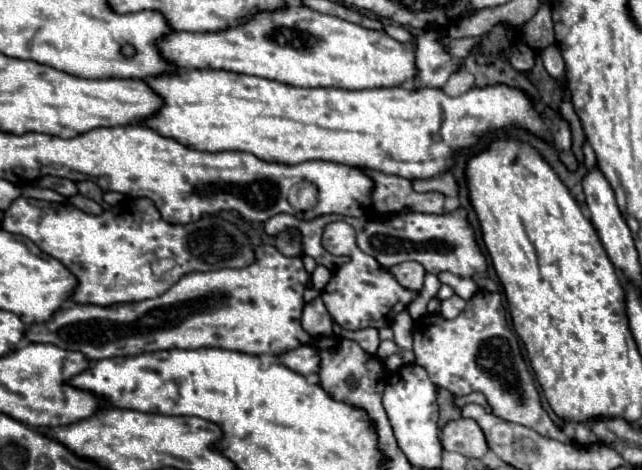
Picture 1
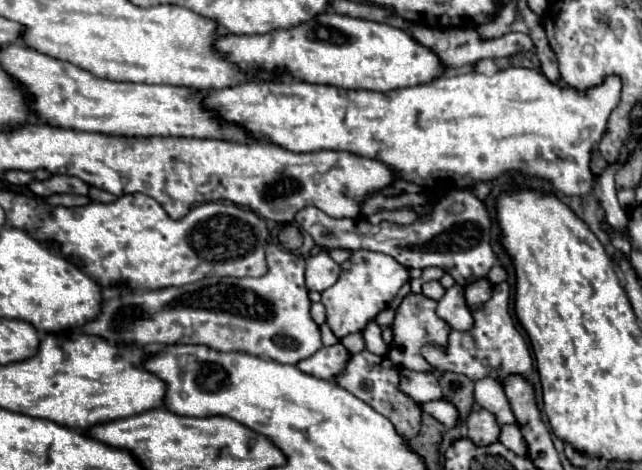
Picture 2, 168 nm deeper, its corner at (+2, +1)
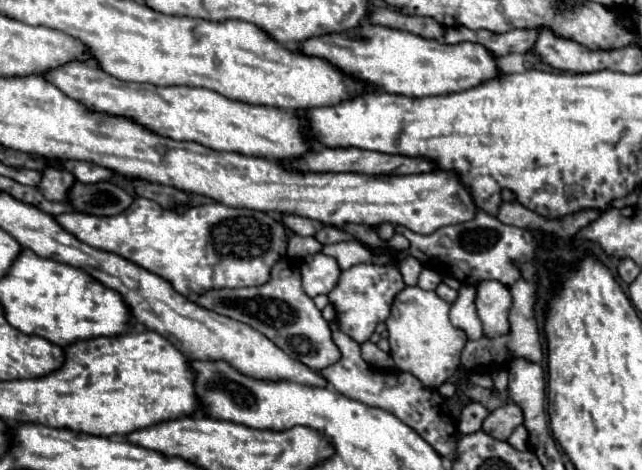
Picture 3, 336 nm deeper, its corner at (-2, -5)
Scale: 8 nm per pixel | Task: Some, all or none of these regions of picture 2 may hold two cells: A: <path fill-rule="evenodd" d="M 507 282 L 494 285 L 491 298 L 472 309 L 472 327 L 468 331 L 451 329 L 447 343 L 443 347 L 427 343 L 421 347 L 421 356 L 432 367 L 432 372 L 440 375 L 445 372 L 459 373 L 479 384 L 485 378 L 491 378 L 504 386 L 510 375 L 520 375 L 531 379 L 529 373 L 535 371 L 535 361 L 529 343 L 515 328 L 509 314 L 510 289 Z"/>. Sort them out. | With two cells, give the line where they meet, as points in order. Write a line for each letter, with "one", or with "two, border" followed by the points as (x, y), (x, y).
A: one

